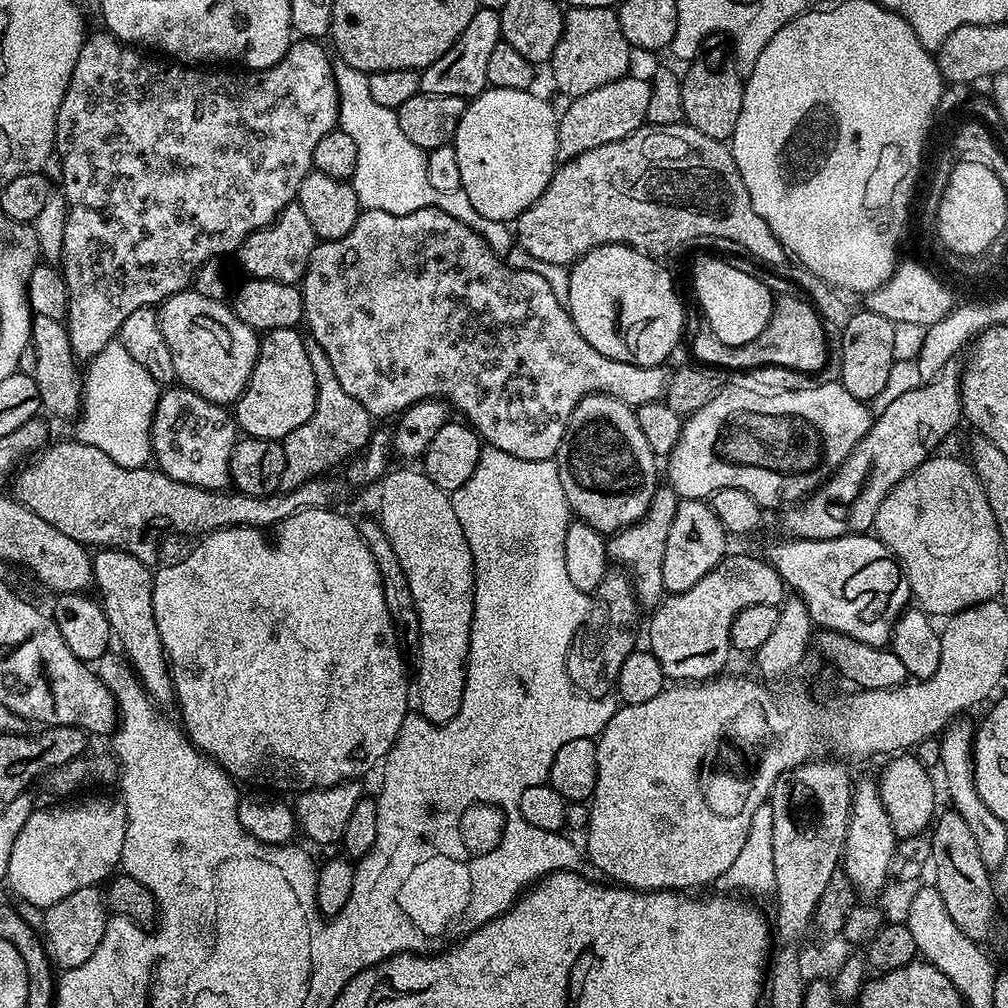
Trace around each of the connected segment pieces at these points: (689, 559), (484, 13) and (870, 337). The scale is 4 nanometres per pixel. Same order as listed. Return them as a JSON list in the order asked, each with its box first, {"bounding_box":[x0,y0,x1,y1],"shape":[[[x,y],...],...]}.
[{"bounding_box":[662,499,729,593],"shape":[[[707,499],[681,500],[678,510],[674,510],[670,534],[666,534],[666,558],[662,558],[665,593],[690,590],[698,578],[706,578],[706,574],[710,574],[710,570],[714,570],[714,566],[718,566],[718,562],[729,551],[728,540],[729,533],[724,531],[722,522],[718,522],[718,514],[714,514]]]},{"bounding_box":[420,8,502,98],"shape":[[[477,8],[474,18],[470,18],[466,30],[438,58],[429,68],[420,72],[420,91],[425,96],[430,94],[446,94],[447,96],[462,96],[465,98],[475,98],[489,87],[488,66],[490,64],[490,54],[494,51],[494,46],[502,42],[500,34],[500,13],[489,8]]]},{"bounding_box":[838,310,894,402],"shape":[[[871,310],[853,311],[846,330],[838,341],[841,360],[839,383],[844,385],[854,398],[870,402],[885,389],[886,378],[894,361],[894,323],[882,314]]]}]

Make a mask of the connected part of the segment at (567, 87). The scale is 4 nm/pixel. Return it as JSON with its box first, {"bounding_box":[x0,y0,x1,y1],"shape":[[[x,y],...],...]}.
{"bounding_box":[550,7,632,98],"shape":[[[615,7],[611,8],[568,8],[564,12],[564,29],[558,46],[550,61],[556,88],[567,98],[590,94],[606,82],[629,75],[632,45],[626,34],[622,34],[620,17]]]}

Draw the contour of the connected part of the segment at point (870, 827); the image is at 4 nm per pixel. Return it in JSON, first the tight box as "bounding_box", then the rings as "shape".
{"bounding_box":[842,779,897,896],"shape":[[[875,779],[859,780],[854,784],[852,810],[848,817],[848,837],[844,839],[842,872],[864,896],[876,896],[890,880],[892,853],[896,851],[897,834],[882,806],[880,786]]]}

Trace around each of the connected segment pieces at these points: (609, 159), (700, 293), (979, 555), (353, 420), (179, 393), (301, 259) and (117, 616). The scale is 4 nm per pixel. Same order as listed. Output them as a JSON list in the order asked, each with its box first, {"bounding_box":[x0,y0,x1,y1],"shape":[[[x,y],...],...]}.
[{"bounding_box":[514,122,786,266],"shape":[[[686,122],[674,126],[648,124],[618,142],[598,146],[594,150],[586,150],[573,160],[563,161],[557,167],[556,173],[552,175],[547,190],[522,215],[516,217],[514,227],[516,227],[516,236],[520,239],[522,246],[520,248],[525,253],[534,254],[536,258],[542,258],[544,262],[554,262],[565,266],[571,265],[590,250],[603,244],[629,244],[630,247],[636,248],[639,252],[657,254],[656,252],[668,252],[675,244],[680,244],[683,240],[692,240],[695,236],[717,236],[720,240],[740,240],[741,246],[750,255],[757,256],[764,264],[776,264],[780,259],[785,259],[786,256],[783,246],[770,230],[770,226],[766,226],[766,222],[762,218],[758,218],[758,210],[754,210],[754,206],[750,202],[750,194],[746,194],[746,182],[742,182],[742,174],[738,174],[738,166],[734,166],[731,147],[723,140],[706,138],[706,134],[694,130]]]},{"bounding_box":[692,256,774,346],"shape":[[[700,256],[692,264],[692,288],[696,291],[696,300],[704,311],[703,323],[710,326],[712,333],[726,346],[746,346],[766,328],[766,322],[772,313],[774,292],[771,292],[756,276],[751,276],[744,268],[731,264],[728,260],[719,260],[716,256]]]},{"bounding_box":[874,455,1002,618],"shape":[[[933,455],[922,466],[918,466],[916,471],[911,472],[901,484],[899,484],[890,495],[884,499],[882,506],[878,506],[878,514],[876,515],[876,523],[874,532],[878,539],[884,544],[885,549],[895,559],[899,560],[904,579],[908,581],[911,595],[914,597],[923,611],[931,614],[933,617],[942,616],[941,618],[949,618],[956,612],[962,611],[964,608],[974,607],[976,604],[995,601],[1000,595],[1000,583],[1002,582],[1002,557],[1000,555],[1000,535],[998,534],[998,526],[994,522],[994,514],[990,510],[990,502],[986,502],[986,494],[982,490],[980,480],[976,473],[963,459],[955,460],[952,456]]]},{"bounding_box":[280,362,374,492],"shape":[[[320,362],[314,366],[314,372],[318,372],[314,414],[282,441],[286,454],[286,470],[282,474],[280,487],[285,492],[302,486],[307,480],[323,477],[328,474],[324,472],[338,467],[340,463],[343,465],[357,454],[363,453],[374,431],[374,418],[364,409],[362,402],[350,398],[350,394],[342,390],[342,382],[334,378],[330,366]]]},{"bounding_box":[152,386,238,489],"shape":[[[183,386],[161,391],[152,416],[152,451],[160,471],[170,478],[190,486],[227,489],[230,484],[230,454],[237,439],[238,425],[225,405],[210,402]]]},{"bounding_box":[240,202,318,285],"shape":[[[299,202],[287,204],[272,223],[257,232],[251,232],[240,244],[240,268],[245,277],[253,280],[273,280],[283,284],[299,285],[308,269],[318,241],[314,234],[314,226],[306,218]]]},{"bounding_box":[92,548,174,706],"shape":[[[105,548],[97,553],[92,556],[92,579],[95,591],[100,591],[98,599],[104,606],[115,639],[118,644],[120,640],[119,647],[143,684],[144,691],[157,705],[164,706],[167,700],[173,699],[174,693],[168,655],[164,652],[162,638],[154,622],[153,569],[123,550]]]}]

